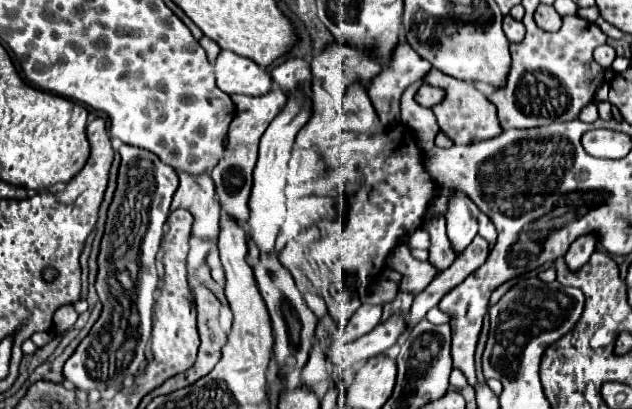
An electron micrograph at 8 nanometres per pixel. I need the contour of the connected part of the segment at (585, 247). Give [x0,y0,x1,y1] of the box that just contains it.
[565,236,597,272]

